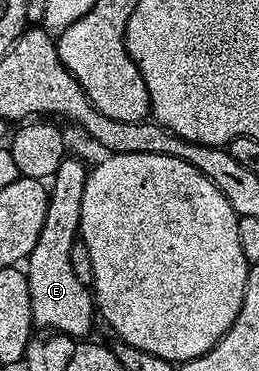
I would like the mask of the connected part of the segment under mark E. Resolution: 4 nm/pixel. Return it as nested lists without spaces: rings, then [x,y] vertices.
[[[68,156],[56,168],[48,186],[48,212],[40,240],[32,248],[30,257],[24,263],[28,280],[28,296],[32,302],[32,316],[35,327],[47,326],[47,331],[69,334],[75,340],[82,340],[96,322],[96,307],[91,287],[72,272],[72,248],[79,241],[78,221],[80,200],[84,200],[84,184],[88,166],[80,159]]]

